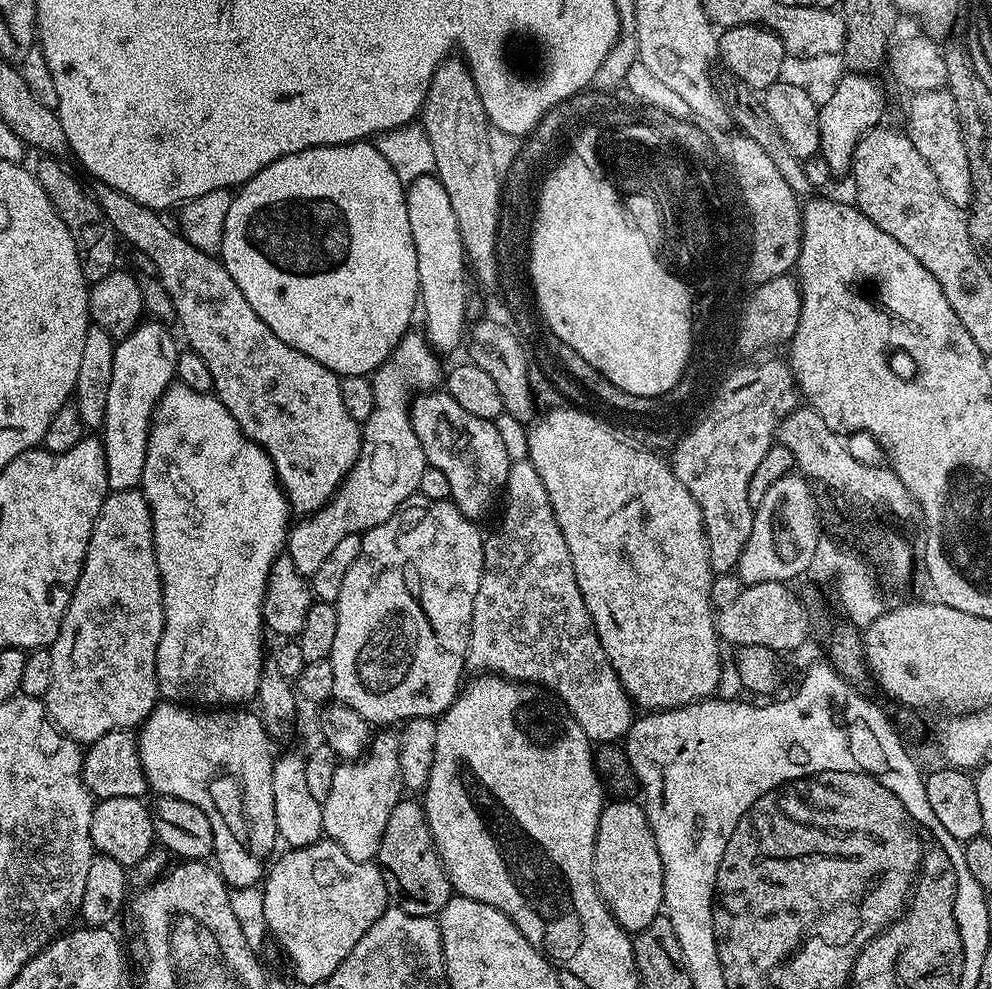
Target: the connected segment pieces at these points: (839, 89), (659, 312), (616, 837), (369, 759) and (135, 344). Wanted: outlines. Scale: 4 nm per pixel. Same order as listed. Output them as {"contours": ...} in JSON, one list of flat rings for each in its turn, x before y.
{"contours":[[[849,71,843,75,834,89,834,94,825,104,819,105,820,110,820,151,822,158,826,158,826,166,833,174,847,173,852,167,852,155,856,144,864,137,865,132,871,132,873,128,881,123,880,118,884,112,876,108,880,104,880,88,875,84,873,77,868,74]],[[568,154,565,155,564,158,565,160,562,161,561,164,558,165,557,168,545,178,544,185,540,188,540,196,538,192,538,199,534,204,534,219,531,221,530,251,527,253,526,272,527,275,528,272,532,275,532,288,536,291,536,304,540,307,540,312,544,315,544,320,548,323,549,330,552,331,553,334,559,339,559,343,561,345,564,344,566,346,570,346,571,349,582,354,582,357,586,358,586,360,590,362,590,365,594,366,595,370,600,371,602,375,611,380,614,386,618,386,619,390,636,392,665,391,668,388,668,384,672,384,676,381,678,366,684,365,684,300,678,300,678,294,676,294,676,292,674,292,668,284,662,284,662,282,660,282,660,278,652,278,652,276,650,276,650,272,646,270,648,262,652,262,652,256,644,256,644,240,639,240,632,232,632,227,626,223,627,212,625,211,625,205,622,203,622,196,619,196,619,194,616,193,616,190,618,190,617,185,605,179,604,176,599,177,595,175,591,163,589,163,584,156,572,156]],[[617,799,605,803,596,831,594,878,596,879,596,889,600,892,604,905,607,906,612,917,623,926,625,932,629,934,640,932,646,926,650,926,650,922,654,922,656,916,661,915,664,907,662,858,658,854,658,846,654,842,648,815,639,803]],[[380,730,373,735,367,752,360,759,337,763,334,783,330,785,330,794,326,794,323,801,326,805,326,811,322,814,324,836,342,846,344,853,357,866,364,866,367,860,375,861,378,846,382,846,382,834,386,834,386,818,390,818,390,810,394,810,394,806,401,798,400,737,395,731]],[[152,318,141,322,129,336,123,337,116,344,114,375,110,377,110,394,106,394,102,429,109,492,140,488,142,466,146,466,146,446,152,415,156,403,169,384,173,383,176,374,178,347,176,348,176,340,168,333,168,329,167,323]]]}

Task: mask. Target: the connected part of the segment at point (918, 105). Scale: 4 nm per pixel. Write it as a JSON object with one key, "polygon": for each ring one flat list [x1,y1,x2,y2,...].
{"polygon":[[939,88,915,93,911,99,906,135,914,142,914,150,922,154,926,166,934,170,934,178,938,178,942,194,946,194,946,198,950,198,954,206,967,209,972,201,970,162,967,160,966,147,963,146,962,130,959,128,954,98,947,90]]}

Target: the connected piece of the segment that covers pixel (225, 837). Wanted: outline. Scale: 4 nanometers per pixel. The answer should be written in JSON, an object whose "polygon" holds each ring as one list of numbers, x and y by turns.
{"polygon":[[162,700,138,728,140,761,149,789,153,793,156,791,157,797,169,796,182,798,182,802,194,802,194,806,210,818,210,830,214,830,214,864,224,883,232,890,252,888,255,884,257,887,266,875,266,865,273,859,272,847,278,844,274,818,274,741,265,730,261,717,244,710,197,710]]}

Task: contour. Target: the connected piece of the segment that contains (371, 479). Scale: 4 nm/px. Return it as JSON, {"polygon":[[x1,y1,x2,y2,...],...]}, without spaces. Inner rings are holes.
{"polygon":[[409,330,388,361,371,373,376,405,374,410,370,410,370,418,362,421,360,453,348,477,324,507,291,525,286,554,294,558,298,574,309,578,318,574,322,562,326,562,342,538,360,536,374,526,382,526,386,518,419,493,426,461,422,442,418,442,418,434,414,434,411,406,417,394,433,391,439,380,441,383,442,368,440,372,441,357,429,344,425,333,416,331]]}

